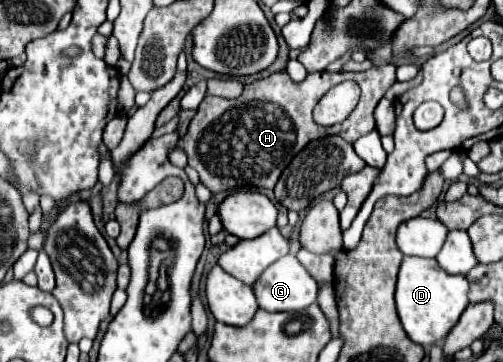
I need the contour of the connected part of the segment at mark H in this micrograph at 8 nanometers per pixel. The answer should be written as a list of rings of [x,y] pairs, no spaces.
[[[380,66],[380,68],[370,68],[366,72],[362,72],[362,96],[360,102],[356,106],[356,110],[340,124],[334,126],[318,126],[312,120],[312,108],[314,104],[336,84],[344,82],[344,80],[354,80],[356,74],[354,72],[314,72],[308,74],[306,80],[302,82],[292,82],[290,76],[286,72],[280,74],[272,74],[268,78],[260,78],[254,80],[252,84],[248,84],[244,88],[244,94],[238,100],[226,100],[226,98],[218,98],[218,96],[206,96],[202,100],[202,104],[198,106],[196,116],[190,122],[190,128],[186,132],[184,138],[180,138],[178,146],[186,150],[188,154],[188,164],[200,174],[200,180],[204,182],[204,186],[216,194],[216,192],[242,192],[242,190],[252,190],[252,188],[274,188],[274,184],[278,182],[282,170],[286,168],[286,164],[290,164],[290,160],[310,142],[316,138],[324,138],[324,136],[342,136],[346,142],[354,142],[360,136],[368,134],[370,130],[374,130],[374,108],[380,102],[380,98],[386,94],[386,90],[396,82],[396,68],[394,66]]]

